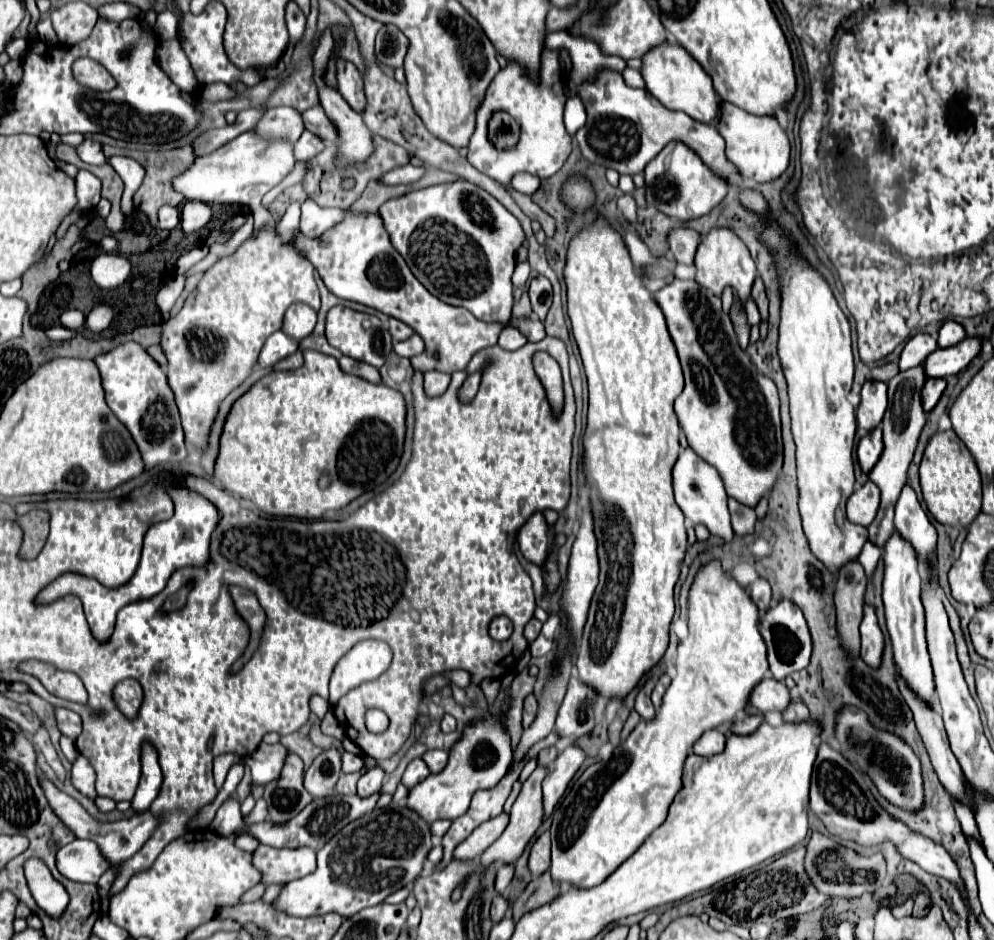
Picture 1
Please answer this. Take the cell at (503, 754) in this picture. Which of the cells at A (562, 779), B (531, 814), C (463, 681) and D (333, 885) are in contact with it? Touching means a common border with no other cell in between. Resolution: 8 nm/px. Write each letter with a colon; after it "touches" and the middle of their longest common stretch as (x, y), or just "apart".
A: apart
B: apart
C: apart
D: touches (416, 813)

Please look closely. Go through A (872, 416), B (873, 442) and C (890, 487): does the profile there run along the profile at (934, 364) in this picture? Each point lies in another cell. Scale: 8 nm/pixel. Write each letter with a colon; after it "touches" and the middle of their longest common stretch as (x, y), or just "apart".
A: apart
B: apart
C: touches (924, 371)

